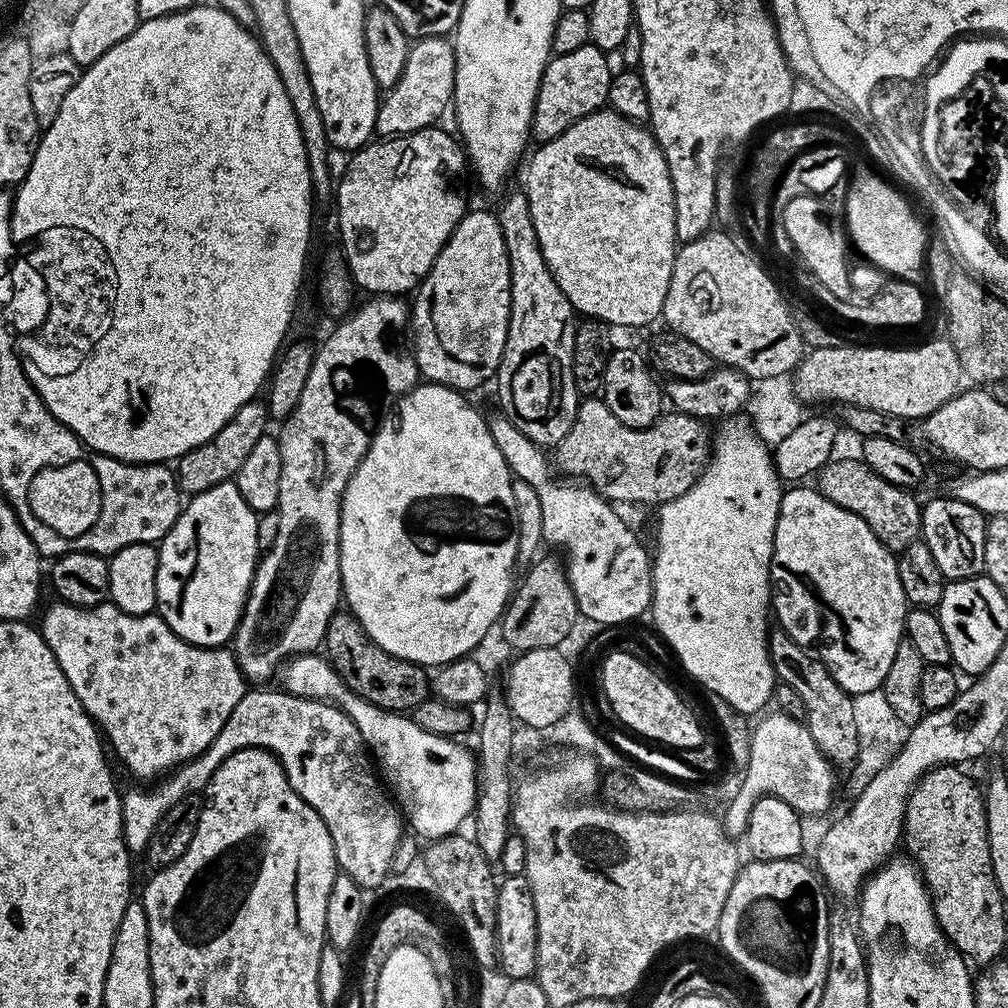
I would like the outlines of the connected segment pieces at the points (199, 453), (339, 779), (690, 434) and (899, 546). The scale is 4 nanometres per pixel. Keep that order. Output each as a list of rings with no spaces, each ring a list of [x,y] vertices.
[[[253,398],[247,400],[236,413],[202,446],[194,446],[186,454],[182,454],[179,460],[175,461],[174,471],[176,481],[180,483],[181,493],[194,497],[200,492],[210,490],[210,486],[227,484],[242,470],[242,462],[246,462],[246,457],[250,454],[250,449],[258,442],[258,438],[269,435],[270,417],[268,405],[263,399]]]
[[[268,686],[257,688],[260,688],[257,692],[245,691],[242,702],[234,706],[230,718],[226,718],[226,726],[218,730],[218,738],[210,742],[203,754],[181,764],[151,786],[136,786],[140,788],[132,788],[123,793],[120,805],[124,819],[124,841],[129,853],[143,853],[158,822],[162,822],[170,806],[207,788],[214,770],[218,770],[218,766],[222,766],[222,762],[230,758],[230,754],[238,754],[238,750],[247,748],[261,748],[271,752],[279,760],[292,789],[315,810],[322,822],[326,822],[326,830],[330,830],[330,838],[334,842],[337,869],[343,875],[354,878],[354,882],[358,882],[362,889],[378,887],[392,872],[394,850],[402,835],[402,816],[374,767],[373,757],[364,746],[362,734],[358,734],[358,726],[354,726],[354,722],[343,710],[335,708],[333,704],[326,704],[323,700],[307,700],[283,690],[271,692]]]
[[[584,398],[569,433],[554,448],[554,464],[609,502],[659,506],[686,494],[703,474],[710,455],[708,428],[705,421],[675,410],[648,428],[631,428],[610,414],[603,399]]]
[[[859,458],[829,460],[820,469],[814,484],[823,496],[830,498],[830,502],[838,502],[838,506],[842,506],[842,510],[850,510],[850,514],[858,514],[858,518],[862,518],[862,522],[874,530],[876,537],[893,554],[907,550],[921,535],[921,501],[916,501],[909,489],[894,486],[886,482],[886,478],[878,478],[878,474],[874,474],[874,470],[870,470],[870,466],[866,466]]]

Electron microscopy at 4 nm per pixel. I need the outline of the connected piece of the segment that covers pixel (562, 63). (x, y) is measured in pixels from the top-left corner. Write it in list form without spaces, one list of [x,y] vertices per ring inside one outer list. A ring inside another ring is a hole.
[[[591,42],[579,50],[573,50],[571,54],[553,55],[549,59],[540,79],[532,115],[531,135],[535,139],[537,136],[537,141],[552,140],[562,134],[562,130],[574,126],[578,118],[586,118],[586,114],[599,112],[607,105],[614,75],[614,68],[608,65],[608,60],[609,53]]]

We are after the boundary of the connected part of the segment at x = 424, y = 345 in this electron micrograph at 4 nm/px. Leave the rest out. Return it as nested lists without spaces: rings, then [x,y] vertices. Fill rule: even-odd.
[[[471,209],[447,239],[412,298],[408,322],[421,377],[461,394],[482,387],[487,380],[489,383],[501,366],[509,312],[510,264],[499,217],[493,211]]]

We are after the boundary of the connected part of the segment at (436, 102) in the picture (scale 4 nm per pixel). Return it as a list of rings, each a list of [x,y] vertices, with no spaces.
[[[431,36],[415,41],[409,47],[402,78],[393,88],[383,93],[380,109],[376,112],[375,135],[380,138],[405,136],[423,128],[433,127],[444,111],[449,111],[454,94],[456,50],[451,39]]]

